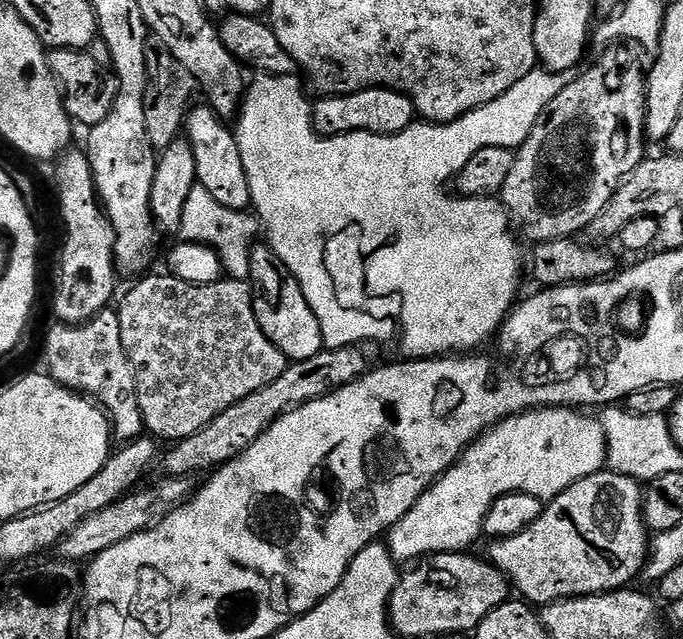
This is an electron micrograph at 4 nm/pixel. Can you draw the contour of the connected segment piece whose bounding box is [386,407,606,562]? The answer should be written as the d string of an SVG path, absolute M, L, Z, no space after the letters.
M575 407L534 408L518 412L515 416L505 416L500 423L482 433L469 444L455 465L443 472L387 533L386 543L393 560L416 562L437 552L464 552L476 539L481 539L486 514L499 496L525 492L547 502L562 494L562 490L574 486L574 482L601 471L606 460L604 431L595 415L583 416L580 412L583 411Z

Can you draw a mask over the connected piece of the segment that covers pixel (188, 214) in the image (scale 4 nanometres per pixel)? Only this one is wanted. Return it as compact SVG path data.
M196 183L190 190L190 198L186 198L186 206L182 206L182 222L178 229L181 241L190 244L208 244L220 253L225 275L233 280L249 279L250 252L261 235L262 225L251 211L239 212L230 210L230 206L222 206Z

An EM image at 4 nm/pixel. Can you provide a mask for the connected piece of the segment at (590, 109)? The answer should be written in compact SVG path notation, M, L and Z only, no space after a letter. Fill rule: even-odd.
M596 64L593 68L586 68L577 75L574 82L570 82L570 86L566 86L566 90L562 90L562 94L558 94L558 98L554 98L554 102L548 104L548 109L538 118L530 138L526 138L526 142L515 149L514 167L506 178L506 186L502 193L502 203L505 212L508 213L511 227L525 241L527 241L526 239L528 239L528 242L567 240L583 233L590 226L590 222L594 222L594 218L598 218L598 214L602 214L602 206L606 206L606 202L610 202L610 198L614 198L620 183L646 158L646 151L644 152L644 144L646 145L644 134L644 119L646 118L645 73L643 71L639 72L636 68L607 68L604 64Z

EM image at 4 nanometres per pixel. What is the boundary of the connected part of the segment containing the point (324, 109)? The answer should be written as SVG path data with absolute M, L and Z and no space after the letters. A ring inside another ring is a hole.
M367 88L345 96L320 96L317 101L312 104L312 127L321 136L344 136L348 132L393 136L406 130L417 119L411 98L395 88Z

